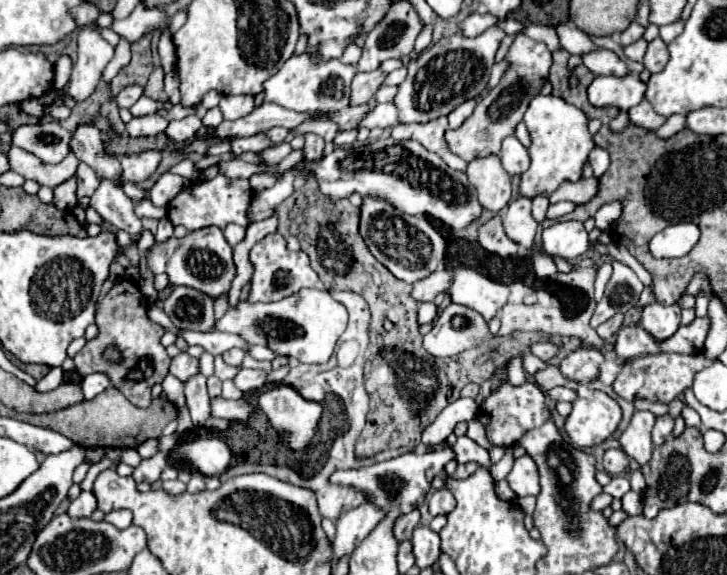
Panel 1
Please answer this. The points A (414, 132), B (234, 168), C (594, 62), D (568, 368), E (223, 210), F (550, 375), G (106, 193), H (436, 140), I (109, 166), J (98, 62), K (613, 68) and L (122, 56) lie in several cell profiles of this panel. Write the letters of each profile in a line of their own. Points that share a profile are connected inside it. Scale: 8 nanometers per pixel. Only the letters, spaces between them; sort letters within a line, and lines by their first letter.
A H
B
C K
D
E
F
G
I
J
L

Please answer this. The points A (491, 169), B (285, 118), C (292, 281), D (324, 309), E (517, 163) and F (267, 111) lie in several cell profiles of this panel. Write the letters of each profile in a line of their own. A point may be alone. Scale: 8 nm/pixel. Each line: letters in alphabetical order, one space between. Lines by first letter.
A
B F
C
D
E

